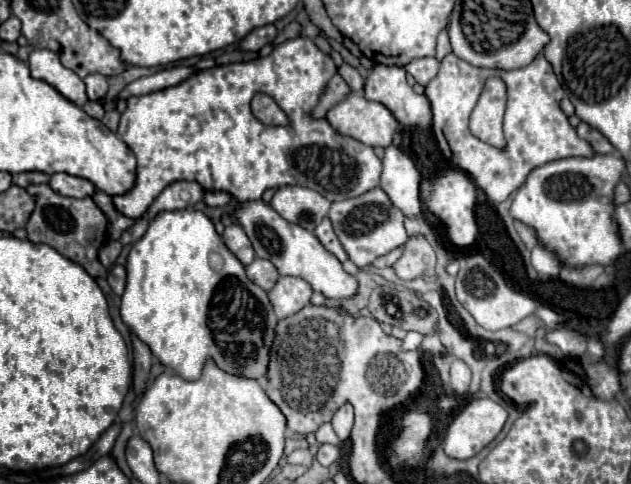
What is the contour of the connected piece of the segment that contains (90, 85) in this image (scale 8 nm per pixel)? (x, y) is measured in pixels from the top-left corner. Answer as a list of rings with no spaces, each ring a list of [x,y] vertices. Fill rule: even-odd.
[[[88,74],[84,82],[86,82],[86,90],[98,90],[98,96],[104,96],[108,90],[108,80],[102,74]]]

